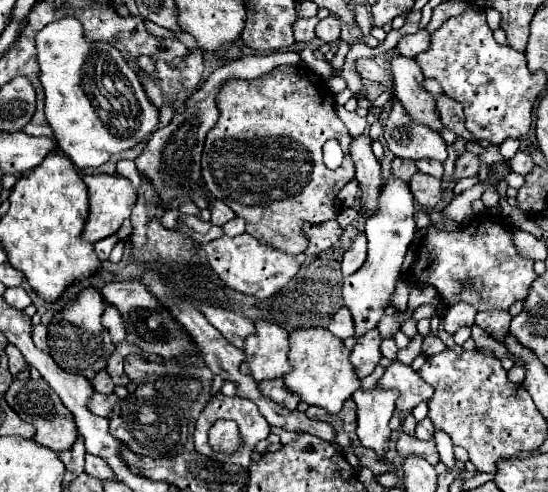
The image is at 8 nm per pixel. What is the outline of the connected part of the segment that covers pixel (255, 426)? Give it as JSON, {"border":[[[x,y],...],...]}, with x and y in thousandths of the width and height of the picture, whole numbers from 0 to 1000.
{"border":[[[391,801],[391,809],[376,821],[376,829],[365,837],[365,850],[358,854],[358,874],[354,874],[354,907],[358,907],[358,915],[365,919],[365,923],[387,923],[391,915],[383,911],[383,902],[380,902],[380,874],[387,870],[387,862],[394,858],[394,854],[427,854],[431,862],[434,862],[434,878],[438,878],[438,890],[442,890],[442,907],[438,907],[438,915],[431,919],[431,923],[401,923],[405,927],[405,939],[431,939],[431,943],[438,943],[438,947],[445,947],[445,951],[453,951],[456,947],[456,923],[460,923],[460,915],[467,911],[467,902],[474,898],[474,894],[482,894],[489,882],[493,882],[493,862],[478,850],[478,841],[471,841],[471,829],[464,825],[464,817],[456,817],[456,813],[449,813],[449,809],[438,809],[438,805],[423,805],[423,809],[416,809],[416,805],[409,805],[409,801]]]}

